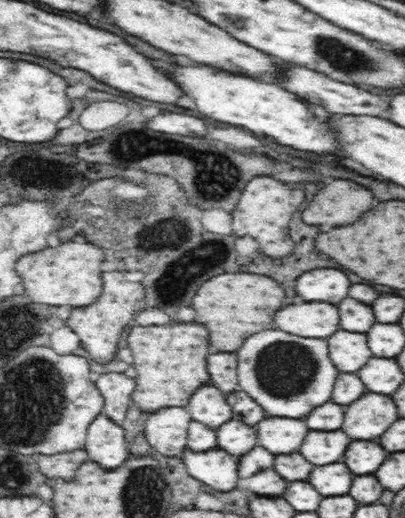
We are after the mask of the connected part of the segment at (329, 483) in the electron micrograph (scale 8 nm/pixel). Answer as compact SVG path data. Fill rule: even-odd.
M340 461L327 466L315 465L308 481L324 497L335 497L349 495L354 476L352 470Z

